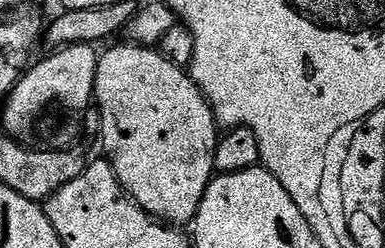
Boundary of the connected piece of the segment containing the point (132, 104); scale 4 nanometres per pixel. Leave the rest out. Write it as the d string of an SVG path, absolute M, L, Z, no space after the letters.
M124 44L125 46L110 45L109 51L102 53L97 59L97 75L95 76L95 95L96 109L101 112L101 128L99 137L105 145L104 157L113 166L115 176L121 181L121 187L124 188L126 194L133 201L139 203L152 218L156 218L166 224L185 224L192 223L193 217L199 212L199 204L203 200L203 196L207 192L209 183L215 177L213 169L213 161L215 160L215 148L219 137L219 127L217 117L213 115L213 110L209 106L209 101L203 96L203 92L196 86L193 79L182 67L171 64L171 60L167 60L160 49L150 48L148 46L134 46L132 44Z

